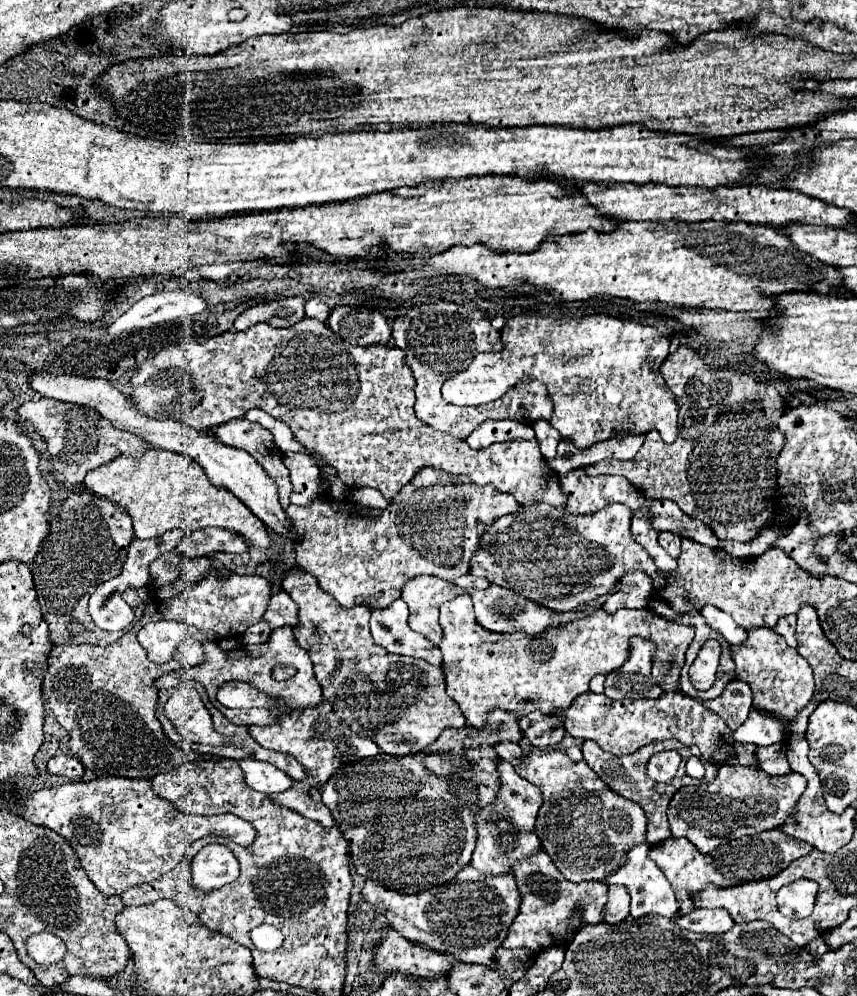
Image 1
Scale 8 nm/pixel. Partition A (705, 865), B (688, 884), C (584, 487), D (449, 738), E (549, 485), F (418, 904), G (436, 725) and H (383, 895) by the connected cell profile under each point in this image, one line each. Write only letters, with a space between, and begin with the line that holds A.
A B
C
D
E
F H
G

